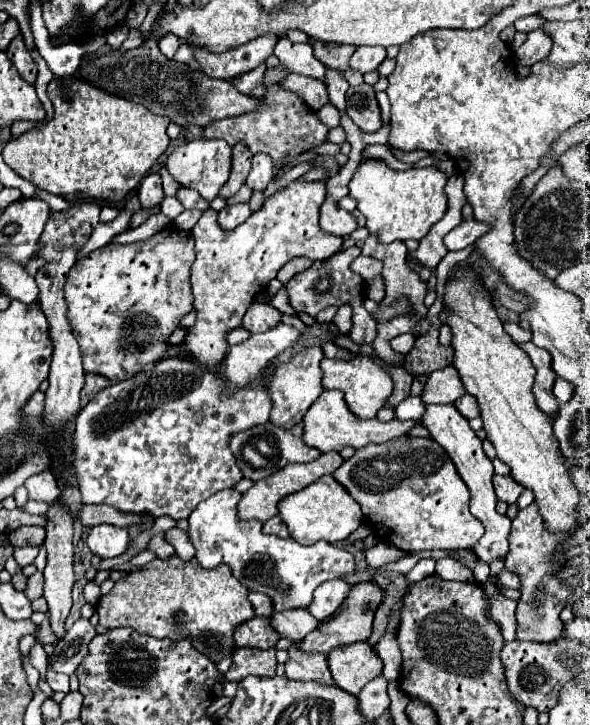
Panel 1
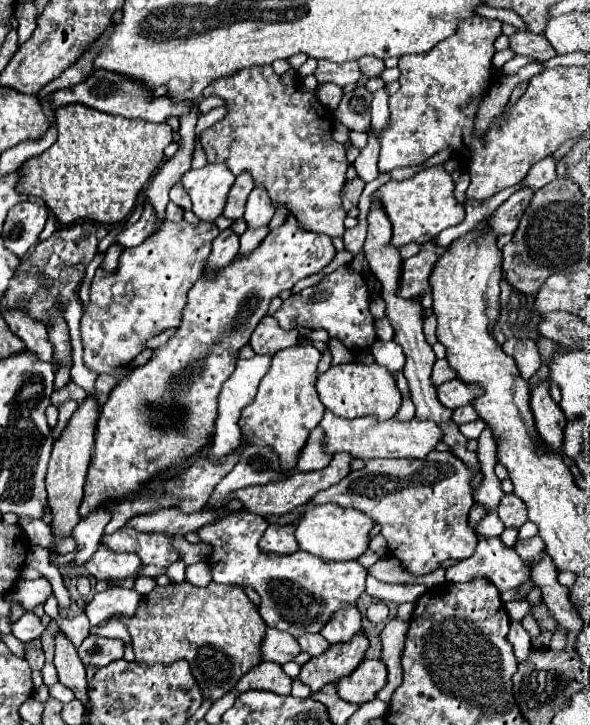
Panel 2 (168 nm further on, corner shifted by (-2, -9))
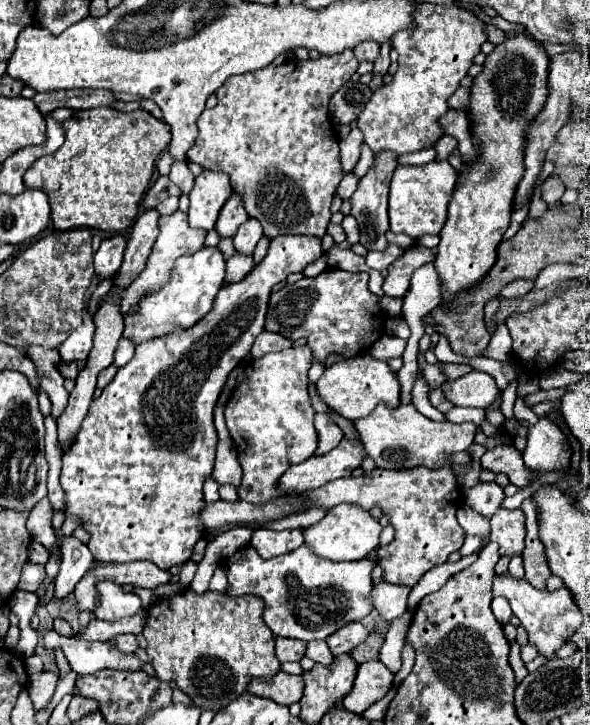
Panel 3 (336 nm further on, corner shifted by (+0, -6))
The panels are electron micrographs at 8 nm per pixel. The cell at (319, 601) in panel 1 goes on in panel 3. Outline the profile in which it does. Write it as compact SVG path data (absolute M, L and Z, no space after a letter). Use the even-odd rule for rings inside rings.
M350 622L350 624L342 626L340 630L336 630L332 636L328 636L326 642L328 642L332 654L338 656L344 652L352 652L360 642L364 642L366 636L368 636L368 630L360 622Z

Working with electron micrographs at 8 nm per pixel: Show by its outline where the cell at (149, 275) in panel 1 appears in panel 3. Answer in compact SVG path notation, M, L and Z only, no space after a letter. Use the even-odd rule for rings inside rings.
M176 210L176 214L170 216L162 216L160 218L160 234L158 240L146 260L146 266L142 268L142 272L132 280L132 284L128 284L128 288L120 290L120 312L126 314L134 314L136 306L148 296L148 294L156 294L160 288L164 288L164 284L170 282L172 278L172 268L176 258L184 256L184 254L194 254L196 250L200 250L204 246L206 240L206 232L200 228L192 228L188 224L188 216L180 210Z

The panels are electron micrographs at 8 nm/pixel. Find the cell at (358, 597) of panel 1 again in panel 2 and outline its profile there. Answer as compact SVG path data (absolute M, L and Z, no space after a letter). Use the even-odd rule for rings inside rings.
M358 633L358 637L348 643L330 645L330 649L320 657L314 657L306 665L302 665L298 679L308 685L312 693L322 689L324 685L336 685L342 677L348 677L362 663L366 649L368 639L364 637L364 633Z

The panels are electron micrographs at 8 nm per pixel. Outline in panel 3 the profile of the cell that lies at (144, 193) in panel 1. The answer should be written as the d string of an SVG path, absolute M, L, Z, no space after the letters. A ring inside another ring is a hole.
M114 234L114 236L102 240L98 252L94 254L94 268L100 276L100 280L116 274L116 270L120 270L126 242L128 242L128 238L124 234Z

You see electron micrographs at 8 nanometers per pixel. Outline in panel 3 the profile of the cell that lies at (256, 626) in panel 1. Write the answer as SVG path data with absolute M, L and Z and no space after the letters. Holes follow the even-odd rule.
M276 638L276 658L280 662L288 662L288 660L300 660L304 656L306 650L306 642L300 640L292 640L292 638Z

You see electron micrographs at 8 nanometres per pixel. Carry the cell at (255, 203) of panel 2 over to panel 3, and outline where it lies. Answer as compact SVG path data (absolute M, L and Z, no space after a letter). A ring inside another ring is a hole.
M248 218L234 236L234 248L242 254L252 254L256 242L262 238L262 226L256 218Z

